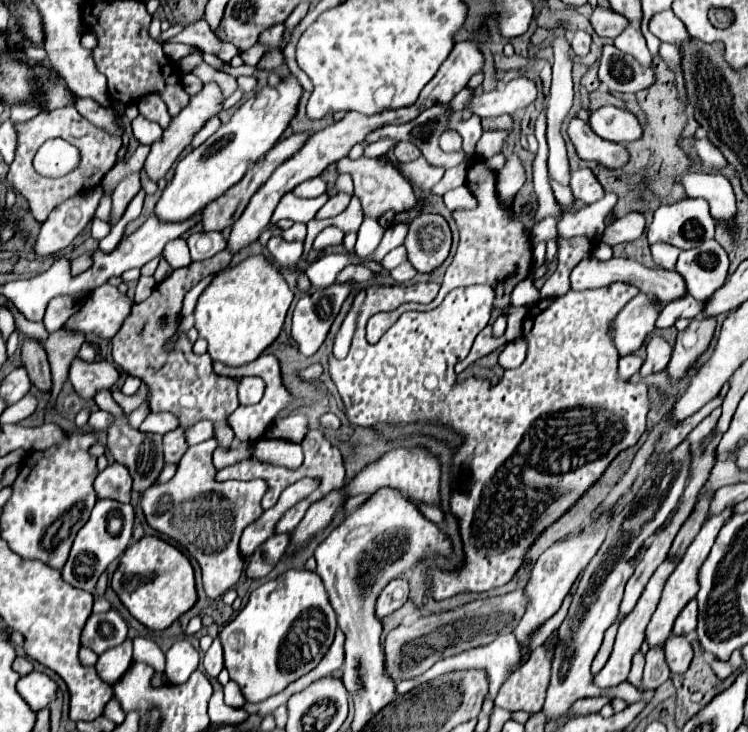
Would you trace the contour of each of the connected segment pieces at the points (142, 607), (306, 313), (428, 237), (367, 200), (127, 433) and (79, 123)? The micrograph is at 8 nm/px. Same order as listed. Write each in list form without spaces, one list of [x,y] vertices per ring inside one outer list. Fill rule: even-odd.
[[[144,535],[124,551],[110,583],[132,617],[154,631],[166,629],[196,603],[194,569],[190,561],[156,535]]]
[[[334,283],[320,293],[314,291],[298,301],[292,317],[292,339],[296,341],[300,353],[306,357],[314,355],[324,343],[326,333],[336,319],[342,303],[352,293],[350,283]]]
[[[424,213],[420,219],[410,221],[410,231],[404,241],[408,249],[408,261],[420,273],[438,269],[450,253],[452,231],[442,215]]]
[[[342,157],[340,161],[336,161],[336,167],[338,173],[350,173],[354,177],[354,193],[360,199],[366,217],[380,219],[380,215],[386,211],[400,212],[400,207],[412,207],[412,203],[416,203],[412,185],[400,175],[400,171],[396,171],[396,167],[392,167],[392,163],[380,163],[380,159],[368,157],[360,157],[356,161]]]
[[[116,419],[108,429],[106,447],[118,463],[124,463],[128,467],[134,479],[134,491],[148,489],[164,467],[162,435],[140,433],[122,419]]]
[[[62,107],[56,109],[52,113],[40,113],[34,119],[22,123],[16,127],[18,129],[18,147],[16,147],[15,157],[8,171],[8,185],[18,191],[20,195],[24,195],[24,199],[28,201],[28,207],[34,215],[36,221],[46,221],[46,217],[66,199],[78,195],[80,191],[90,191],[94,187],[98,187],[98,183],[102,181],[102,177],[106,175],[106,171],[116,163],[118,151],[122,149],[122,139],[120,137],[112,137],[106,131],[98,129],[96,125],[92,125],[88,119],[84,119],[76,107]],[[52,137],[62,137],[68,143],[76,145],[82,153],[82,161],[80,167],[68,175],[60,177],[60,179],[48,179],[48,177],[40,177],[34,167],[32,167],[32,159],[38,151],[38,147],[52,139]]]

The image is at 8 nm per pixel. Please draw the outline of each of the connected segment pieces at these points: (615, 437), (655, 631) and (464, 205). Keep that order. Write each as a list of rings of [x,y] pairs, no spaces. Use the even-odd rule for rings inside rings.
[[[420,281],[420,283],[412,283],[412,285],[372,285],[368,291],[366,291],[366,303],[360,311],[360,317],[358,317],[358,327],[356,327],[356,333],[354,333],[354,339],[352,339],[352,347],[350,347],[350,353],[346,359],[338,361],[338,359],[330,359],[330,375],[338,387],[338,393],[342,397],[342,403],[344,403],[344,413],[346,413],[346,419],[354,425],[364,425],[364,427],[370,427],[370,425],[378,425],[378,423],[388,423],[388,425],[394,425],[394,423],[412,423],[412,421],[434,421],[434,419],[440,419],[442,423],[448,423],[452,425],[456,431],[464,433],[466,439],[464,439],[464,445],[460,447],[458,451],[458,457],[455,457],[452,462],[451,473],[453,474],[457,467],[467,466],[470,471],[470,477],[468,481],[468,489],[464,490],[464,493],[454,493],[452,499],[450,499],[450,507],[452,507],[452,513],[460,519],[460,531],[462,531],[462,541],[464,541],[464,551],[466,551],[466,565],[460,569],[460,571],[454,571],[454,573],[442,573],[442,571],[428,571],[428,575],[432,577],[432,595],[434,599],[446,599],[446,597],[452,597],[456,593],[462,593],[462,591],[488,591],[488,589],[494,589],[494,587],[500,587],[504,583],[508,583],[514,573],[518,571],[518,567],[522,565],[524,561],[524,553],[526,549],[532,545],[532,541],[552,523],[556,521],[598,477],[600,473],[608,467],[608,463],[626,447],[632,447],[640,435],[644,433],[646,429],[646,413],[648,413],[648,387],[644,383],[628,383],[628,381],[620,381],[616,377],[616,369],[618,369],[618,355],[616,355],[616,349],[612,347],[612,341],[608,339],[608,323],[610,319],[614,319],[614,315],[632,299],[638,295],[638,287],[630,285],[630,283],[612,283],[608,287],[600,287],[600,289],[586,289],[586,291],[568,291],[568,295],[562,295],[560,299],[548,299],[548,301],[538,301],[536,305],[532,306],[528,310],[527,317],[524,319],[522,325],[522,335],[528,341],[528,355],[524,359],[524,363],[516,369],[506,369],[504,371],[504,377],[500,379],[498,385],[490,387],[484,379],[466,379],[464,383],[458,383],[456,385],[456,373],[454,373],[454,365],[464,359],[474,343],[474,337],[488,325],[490,321],[490,313],[492,313],[492,307],[494,307],[494,297],[496,297],[496,291],[494,287],[490,285],[470,285],[470,287],[460,287],[460,289],[454,289],[450,291],[444,301],[432,309],[432,311],[408,311],[408,313],[402,313],[402,317],[392,325],[392,327],[380,337],[378,343],[368,343],[366,341],[366,321],[370,319],[370,315],[378,313],[378,311],[386,311],[386,309],[396,309],[404,303],[428,304],[436,295],[438,295],[438,289],[440,285],[434,283],[434,281]],[[458,323],[462,323],[462,331],[452,331],[452,325],[456,327]],[[530,489],[536,489],[536,491],[542,491],[542,493],[548,493],[548,495],[532,495]]]
[[[732,509],[722,511],[720,515],[712,515],[712,519],[708,519],[708,521],[702,525],[700,533],[696,535],[696,539],[694,539],[692,545],[688,547],[686,555],[682,557],[682,561],[678,563],[678,567],[674,569],[674,573],[668,577],[666,587],[664,587],[664,593],[662,593],[662,599],[660,599],[660,603],[658,603],[658,607],[656,607],[650,623],[648,623],[648,627],[646,627],[646,643],[648,643],[650,649],[662,647],[662,645],[668,641],[676,617],[678,617],[680,611],[686,607],[686,603],[696,597],[698,587],[700,587],[700,583],[698,583],[698,571],[700,571],[704,559],[706,559],[708,553],[710,553],[710,549],[712,549],[712,545],[714,545],[714,539],[716,539],[716,535],[718,535],[718,531],[720,531],[720,527],[730,519],[730,515],[732,515]]]
[[[462,185],[458,189],[452,189],[444,195],[444,203],[450,211],[456,211],[456,209],[476,209],[478,207],[478,199],[472,195],[472,191]]]

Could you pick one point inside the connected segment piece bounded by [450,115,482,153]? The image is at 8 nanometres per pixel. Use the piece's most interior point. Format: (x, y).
(471, 130)

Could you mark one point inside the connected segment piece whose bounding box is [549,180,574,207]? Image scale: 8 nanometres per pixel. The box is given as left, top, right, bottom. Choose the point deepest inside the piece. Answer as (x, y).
(563, 194)

